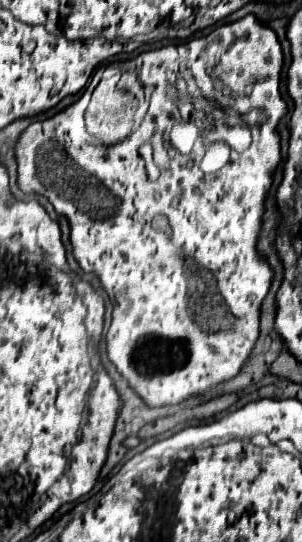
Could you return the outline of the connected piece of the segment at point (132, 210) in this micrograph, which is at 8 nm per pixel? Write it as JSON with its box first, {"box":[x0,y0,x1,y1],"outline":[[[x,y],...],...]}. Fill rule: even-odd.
{"box":[16,16,286,408],"outline":[[[248,16],[221,25],[206,37],[192,38],[186,41],[185,45],[168,45],[156,49],[162,52],[166,50],[168,64],[156,64],[154,70],[150,70],[152,66],[148,64],[148,56],[154,56],[154,50],[143,52],[136,58],[136,72],[142,72],[144,68],[144,72],[154,72],[154,78],[168,80],[168,84],[164,86],[164,94],[170,102],[170,117],[180,113],[178,105],[167,95],[167,86],[175,83],[177,76],[187,69],[192,70],[192,77],[202,95],[216,103],[219,102],[222,108],[230,108],[238,113],[250,112],[252,108],[262,110],[258,120],[250,126],[250,148],[242,152],[240,158],[232,158],[226,168],[214,174],[214,178],[202,174],[202,170],[198,168],[196,172],[182,166],[176,168],[176,162],[168,156],[166,148],[162,146],[162,141],[169,140],[169,131],[173,126],[169,118],[166,122],[168,126],[164,126],[164,130],[150,130],[156,134],[146,136],[142,130],[136,130],[124,142],[118,142],[114,146],[98,142],[98,138],[88,134],[84,126],[84,112],[90,102],[90,90],[86,90],[78,102],[58,112],[56,116],[44,122],[30,124],[16,144],[20,188],[24,192],[36,192],[40,196],[46,196],[56,208],[56,212],[68,218],[72,228],[70,238],[74,246],[74,256],[80,268],[84,272],[94,272],[100,278],[104,290],[108,292],[114,304],[112,324],[106,334],[108,358],[138,392],[138,396],[142,396],[142,400],[146,400],[146,404],[150,404],[152,408],[178,404],[188,396],[202,394],[206,392],[206,388],[230,380],[230,376],[238,374],[238,368],[242,368],[246,356],[250,354],[250,348],[258,340],[258,308],[264,296],[268,294],[272,270],[266,264],[266,260],[256,258],[256,238],[260,232],[260,218],[264,214],[264,198],[272,184],[272,170],[280,162],[280,156],[272,156],[272,140],[280,146],[276,126],[278,120],[286,114],[286,102],[280,96],[280,42],[274,30],[262,26],[260,22],[256,26],[252,20],[254,18]],[[211,51],[220,51],[218,60],[212,57]],[[216,78],[222,82],[222,86],[226,86],[232,92],[234,98],[221,94],[223,92],[218,90],[220,87],[217,87]],[[246,86],[258,86],[258,94],[244,94]],[[144,142],[156,146],[154,162],[160,168],[166,168],[166,172],[170,172],[170,178],[176,180],[172,182],[174,186],[170,194],[166,194],[166,184],[162,184],[162,176],[158,176],[158,180],[148,180],[144,162],[138,154],[138,148]],[[158,220],[166,220],[168,226],[158,224]]]}

